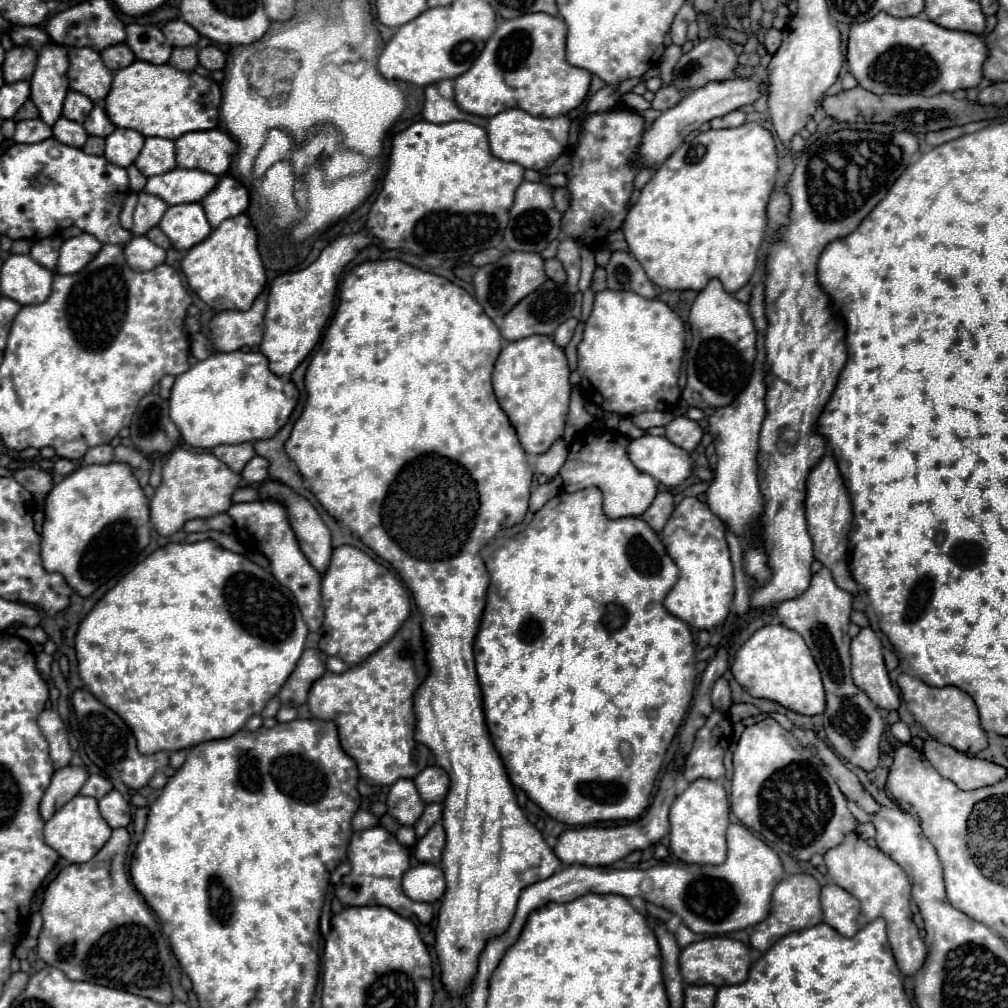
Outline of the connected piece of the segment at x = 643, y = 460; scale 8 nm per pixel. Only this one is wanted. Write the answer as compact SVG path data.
M641 436L631 440L629 458L641 470L651 474L663 486L679 486L693 472L693 458L677 448L665 436Z

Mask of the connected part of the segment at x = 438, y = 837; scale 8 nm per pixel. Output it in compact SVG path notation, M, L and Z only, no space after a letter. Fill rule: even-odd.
M437 822L413 848L413 854L419 862L427 864L439 864L441 852L445 846L445 828L441 822Z

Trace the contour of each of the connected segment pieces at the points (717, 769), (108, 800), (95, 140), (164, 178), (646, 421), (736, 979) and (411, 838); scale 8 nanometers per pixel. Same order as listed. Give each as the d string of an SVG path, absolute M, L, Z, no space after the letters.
M713 710L705 726L697 732L693 748L687 756L683 770L685 780L693 782L697 778L709 778L709 780L723 778L725 776L723 756L725 748L729 746L729 736L731 736L731 724L727 720L727 714Z
M111 790L105 798L99 800L99 810L111 828L121 828L131 822L129 802L117 790Z
M89 136L85 146L83 146L83 152L87 154L95 154L95 156L101 156L105 150L105 140L101 140L99 136Z
M173 168L165 174L149 176L145 192L159 196L167 204L187 204L187 202L201 202L215 186L219 176L213 176L209 172L201 172L197 168L185 170L185 168Z
M643 412L643 414L637 414L633 418L633 422L639 428L647 430L647 428L667 426L673 419L674 415L671 412Z
M727 936L705 938L705 940L699 940L683 948L679 964L681 964L681 974L683 974L685 984L697 984L697 986L713 984L715 988L729 986L729 984L741 984L747 980L749 966L751 966L749 946L745 946L739 940L727 938Z
M401 826L401 828L397 830L397 840L399 840L401 844L405 844L405 846L413 846L413 844L417 842L413 826Z

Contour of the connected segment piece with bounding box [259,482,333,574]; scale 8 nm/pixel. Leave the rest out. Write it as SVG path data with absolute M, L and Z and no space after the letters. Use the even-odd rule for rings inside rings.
M279 482L261 484L259 494L261 500L281 500L285 504L301 552L307 556L307 560L319 574L325 574L325 568L329 566L331 552L333 552L331 532L323 524L317 510L311 506L311 502L297 496L291 488Z

